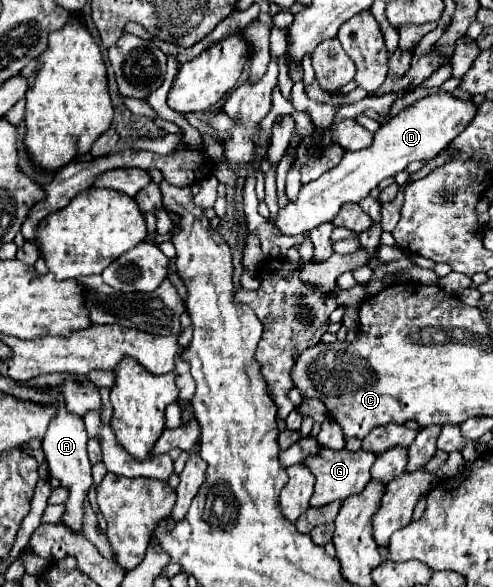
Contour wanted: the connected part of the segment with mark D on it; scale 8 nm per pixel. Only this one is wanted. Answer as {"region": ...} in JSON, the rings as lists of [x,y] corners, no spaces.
{"region":[[[433,93],[425,99],[419,99],[409,109],[393,117],[393,121],[381,125],[375,131],[371,147],[361,151],[347,151],[337,167],[303,185],[295,201],[287,201],[285,207],[279,207],[273,225],[281,235],[301,235],[313,231],[323,223],[331,223],[345,203],[359,203],[383,179],[395,177],[413,161],[429,161],[437,157],[467,127],[473,117],[473,101],[461,101],[451,93]]]}

